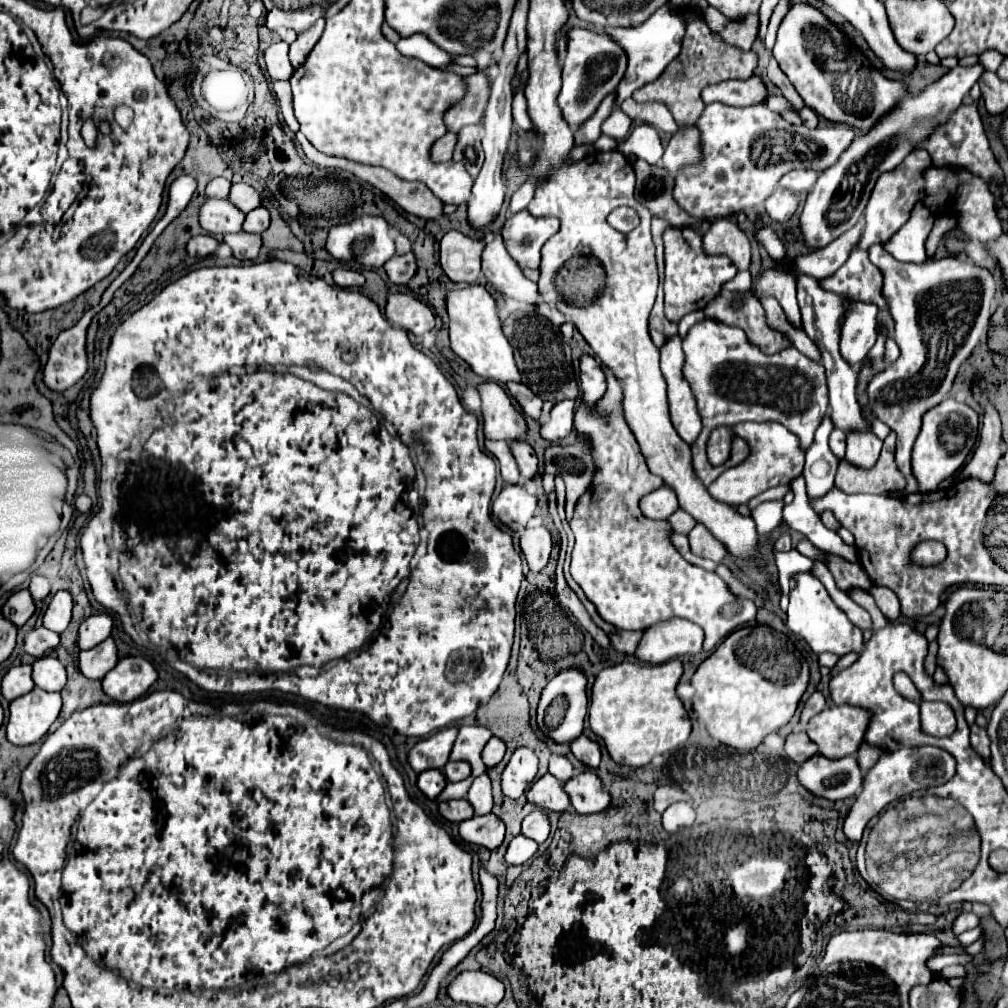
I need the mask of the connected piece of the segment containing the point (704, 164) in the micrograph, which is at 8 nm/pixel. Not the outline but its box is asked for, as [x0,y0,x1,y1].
[672,103,856,219]

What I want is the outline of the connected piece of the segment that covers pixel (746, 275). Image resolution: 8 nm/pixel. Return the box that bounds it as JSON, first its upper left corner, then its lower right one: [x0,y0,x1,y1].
[722,271,752,291]

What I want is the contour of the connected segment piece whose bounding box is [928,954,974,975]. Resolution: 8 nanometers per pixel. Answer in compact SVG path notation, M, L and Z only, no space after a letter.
M942 954L934 955L932 959L928 959L928 969L936 975L940 975L940 971L948 965L956 965L956 963L962 963L963 966L972 964L974 957L964 954Z

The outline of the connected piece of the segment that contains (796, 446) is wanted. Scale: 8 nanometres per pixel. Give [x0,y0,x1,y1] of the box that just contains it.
[708,422,804,505]

